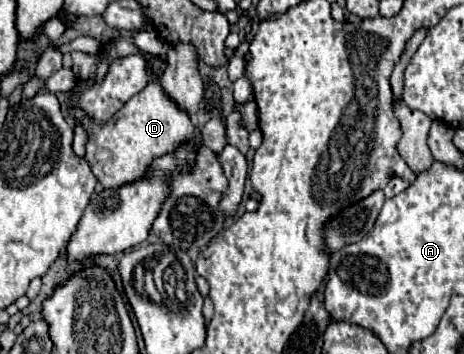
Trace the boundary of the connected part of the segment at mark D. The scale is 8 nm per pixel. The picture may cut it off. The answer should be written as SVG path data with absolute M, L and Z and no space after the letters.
M159 80L151 82L145 90L133 96L107 124L91 124L83 118L89 130L87 162L91 172L105 188L121 188L147 176L151 162L159 156L175 152L181 144L197 138L197 128L191 124L187 112L177 108L163 92Z

